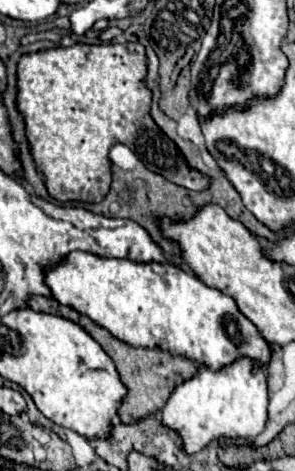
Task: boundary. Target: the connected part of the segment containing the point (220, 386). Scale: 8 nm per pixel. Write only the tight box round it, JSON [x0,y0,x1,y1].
[161,356,269,454]

